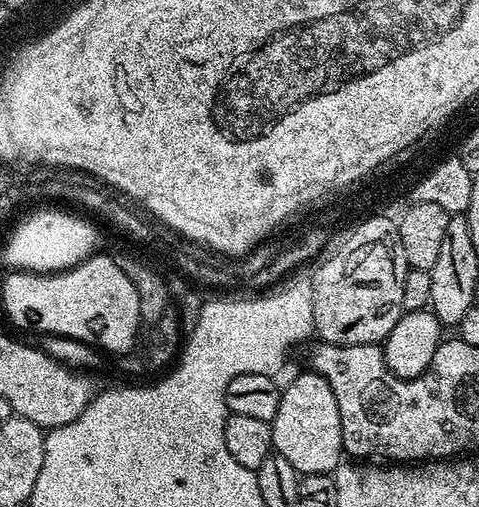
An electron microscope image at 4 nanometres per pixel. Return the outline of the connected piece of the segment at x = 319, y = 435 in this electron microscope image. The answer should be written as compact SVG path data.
M306 372L281 391L279 412L275 412L272 423L273 448L282 454L297 469L298 475L333 474L342 465L341 421L339 404L335 404L335 392L323 376Z

